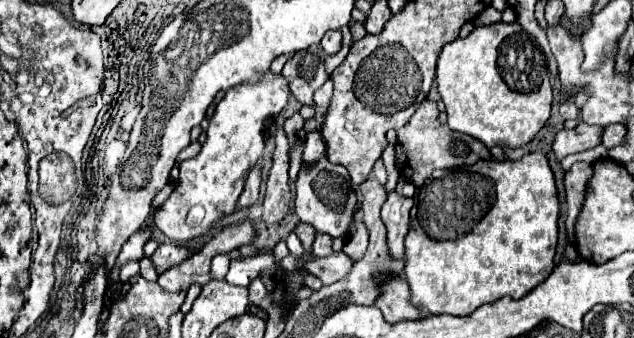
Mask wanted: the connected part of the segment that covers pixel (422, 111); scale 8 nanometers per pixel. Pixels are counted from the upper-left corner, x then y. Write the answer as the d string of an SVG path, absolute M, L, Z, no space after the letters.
M423 100L411 120L397 130L397 146L395 146L395 162L399 168L399 174L411 180L415 186L421 186L425 178L431 176L435 168L455 168L455 166L465 166L473 164L477 160L487 160L489 150L475 138L459 132L451 132L445 124L437 120L439 110L437 102L433 100Z

